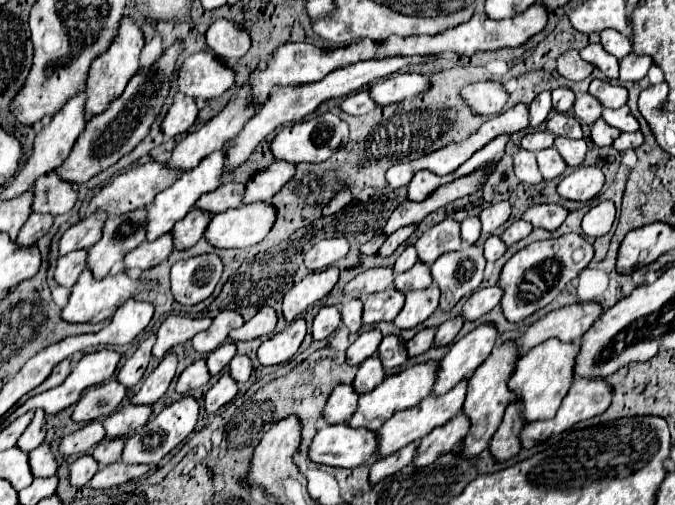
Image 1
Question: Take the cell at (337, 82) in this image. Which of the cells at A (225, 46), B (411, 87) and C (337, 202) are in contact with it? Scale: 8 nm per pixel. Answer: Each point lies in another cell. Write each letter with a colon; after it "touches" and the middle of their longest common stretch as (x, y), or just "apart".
A: apart
B: touches (377, 80)
C: apart

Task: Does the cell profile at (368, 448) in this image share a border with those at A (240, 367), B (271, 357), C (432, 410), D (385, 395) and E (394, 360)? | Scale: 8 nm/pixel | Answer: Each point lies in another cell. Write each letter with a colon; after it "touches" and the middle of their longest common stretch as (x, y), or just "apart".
A: apart
B: apart
C: touches (378, 442)
D: touches (360, 427)
E: apart

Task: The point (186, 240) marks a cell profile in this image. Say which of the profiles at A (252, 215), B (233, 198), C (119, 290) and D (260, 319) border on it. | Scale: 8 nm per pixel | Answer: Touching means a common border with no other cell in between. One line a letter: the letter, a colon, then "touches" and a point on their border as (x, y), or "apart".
A: touches (207, 225)
B: touches (204, 209)
C: apart
D: apart

